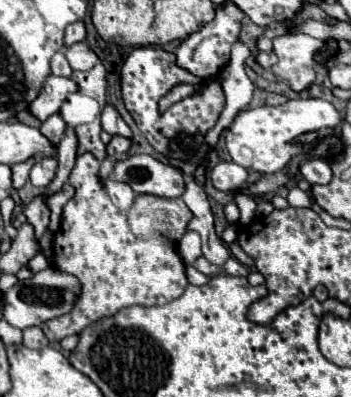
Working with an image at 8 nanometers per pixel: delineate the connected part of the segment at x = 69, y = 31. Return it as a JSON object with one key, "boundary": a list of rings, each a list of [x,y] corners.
{"boundary":[[[73,22],[65,28],[65,46],[71,46],[75,42],[85,40],[85,24],[83,22]]]}

